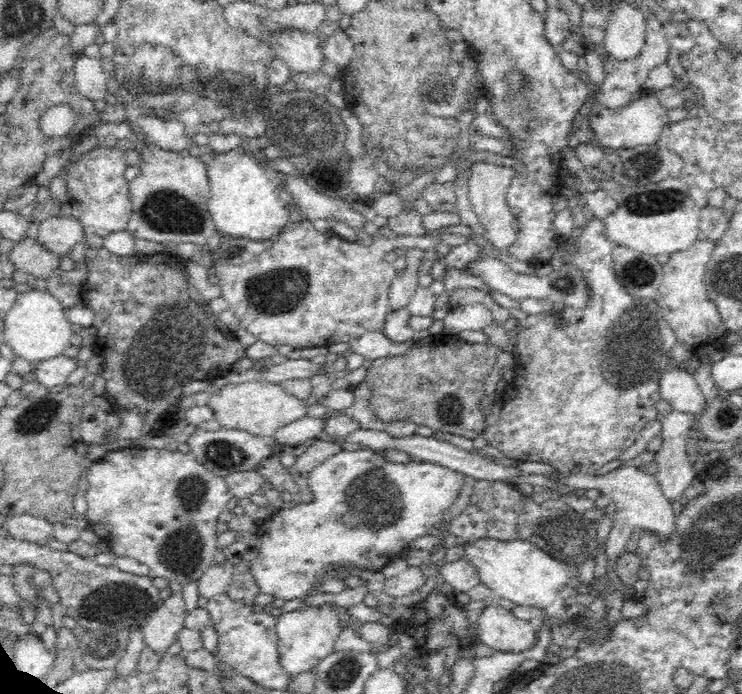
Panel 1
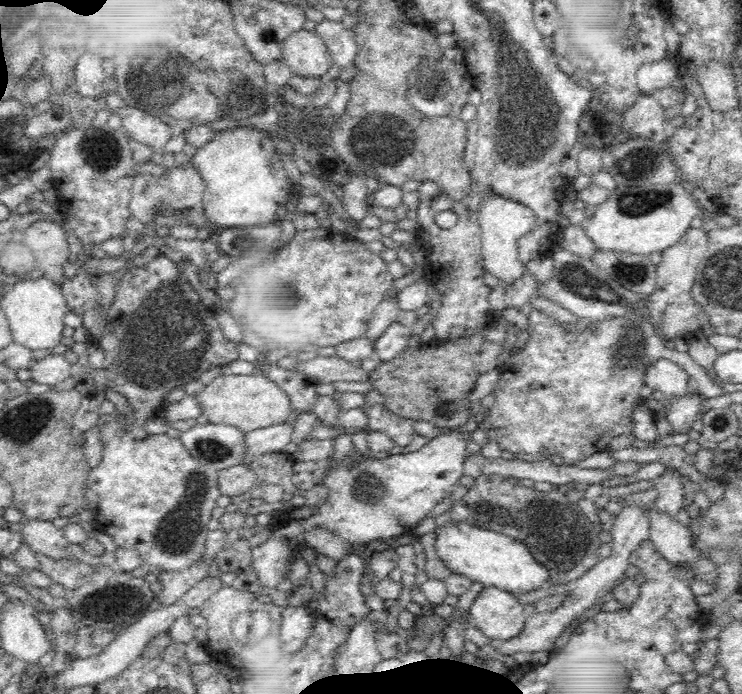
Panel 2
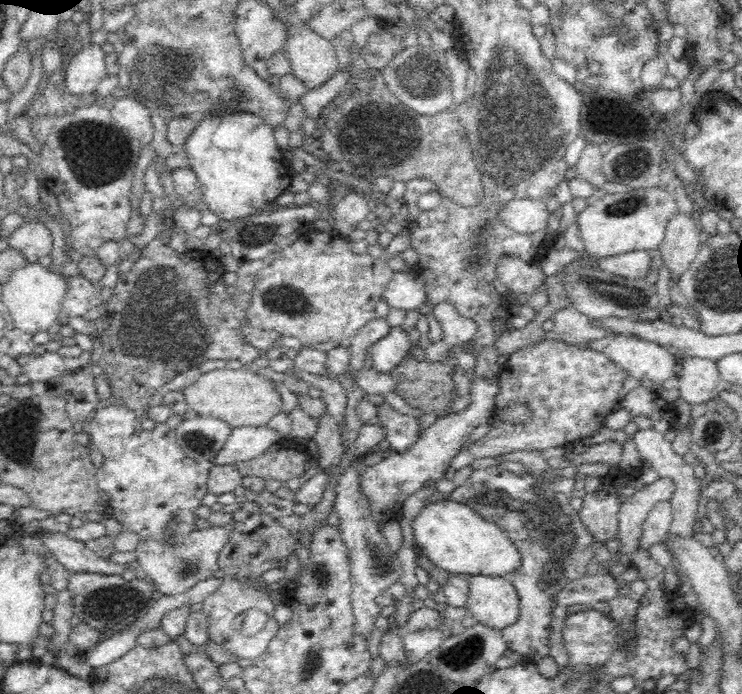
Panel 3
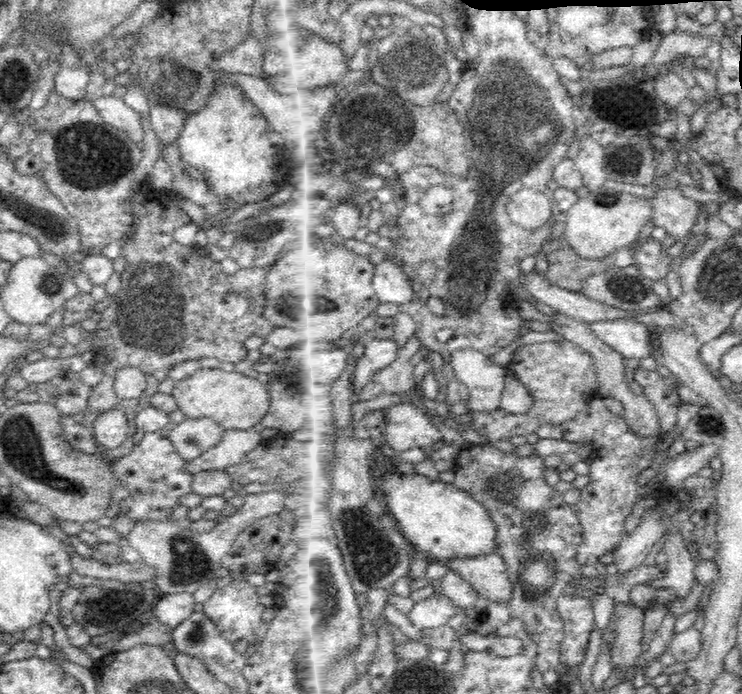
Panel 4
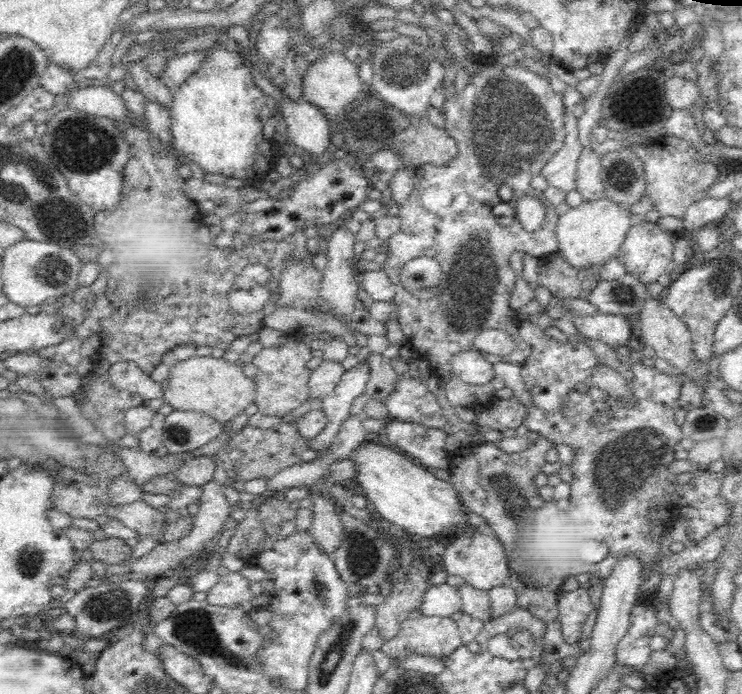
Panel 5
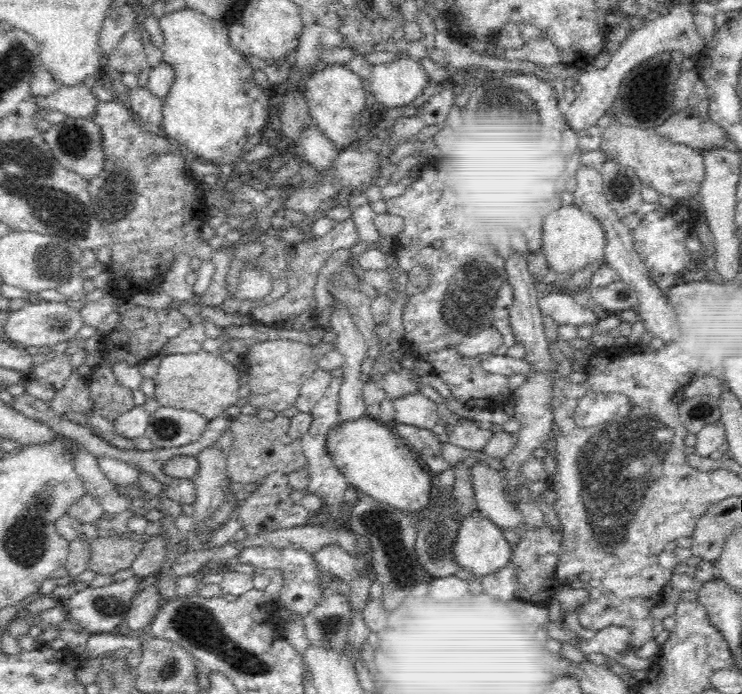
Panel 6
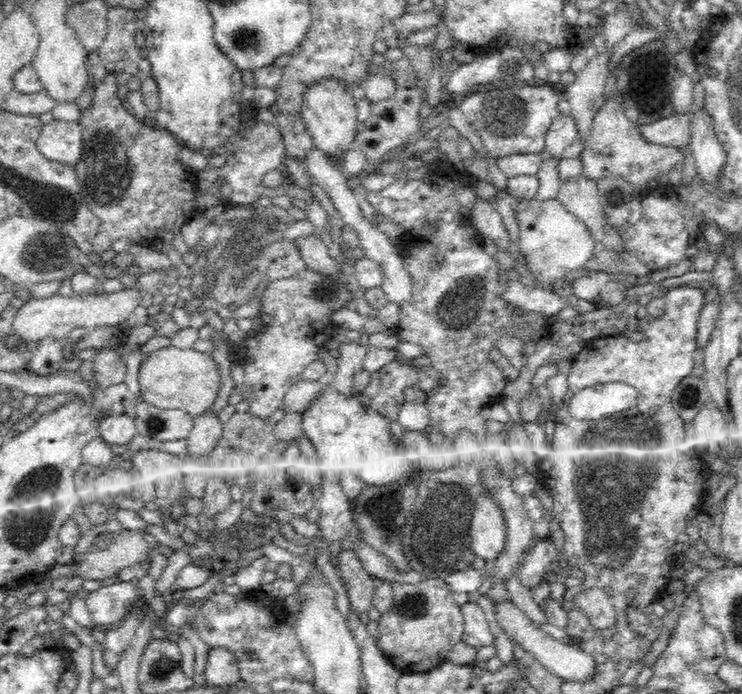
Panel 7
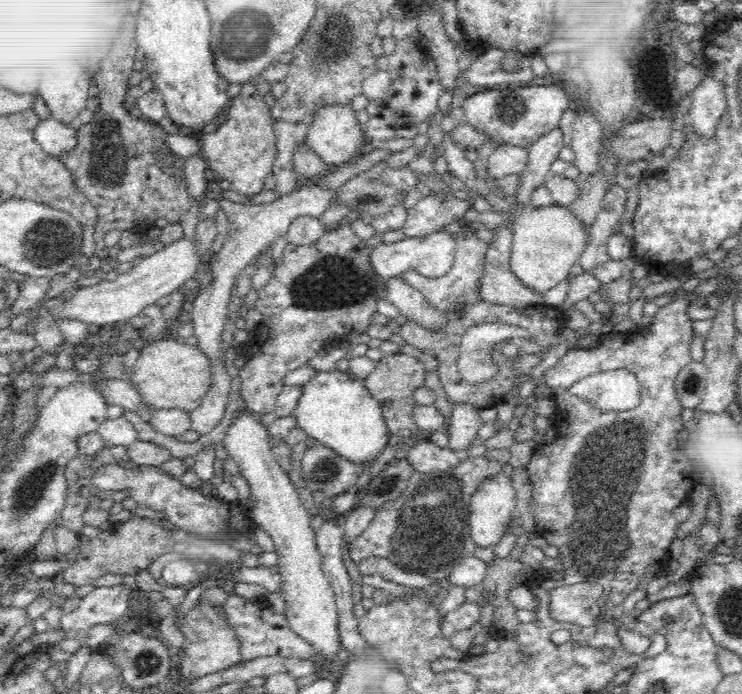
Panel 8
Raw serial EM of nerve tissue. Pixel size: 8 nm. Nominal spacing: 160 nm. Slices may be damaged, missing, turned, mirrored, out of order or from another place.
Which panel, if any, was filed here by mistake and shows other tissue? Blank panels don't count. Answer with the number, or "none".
none

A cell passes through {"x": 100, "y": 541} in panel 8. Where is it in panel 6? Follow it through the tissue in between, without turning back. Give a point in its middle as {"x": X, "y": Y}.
{"x": 110, "y": 555}

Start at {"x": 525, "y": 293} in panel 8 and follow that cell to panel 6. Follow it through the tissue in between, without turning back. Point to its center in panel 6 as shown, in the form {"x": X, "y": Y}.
{"x": 560, "y": 306}

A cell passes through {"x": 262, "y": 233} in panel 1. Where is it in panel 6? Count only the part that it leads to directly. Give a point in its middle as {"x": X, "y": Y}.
{"x": 215, "y": 106}

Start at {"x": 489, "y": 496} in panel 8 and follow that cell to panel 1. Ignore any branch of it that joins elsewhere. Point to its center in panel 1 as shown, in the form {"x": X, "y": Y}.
{"x": 498, "y": 629}

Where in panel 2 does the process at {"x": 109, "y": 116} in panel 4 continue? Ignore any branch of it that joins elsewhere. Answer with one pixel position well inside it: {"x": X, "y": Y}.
{"x": 144, "y": 128}

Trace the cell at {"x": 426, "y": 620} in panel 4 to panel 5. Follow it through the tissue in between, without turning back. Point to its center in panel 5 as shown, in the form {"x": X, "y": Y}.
{"x": 443, "y": 601}

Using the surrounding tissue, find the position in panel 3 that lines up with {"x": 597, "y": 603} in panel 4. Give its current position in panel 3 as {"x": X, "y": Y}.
{"x": 597, "y": 609}

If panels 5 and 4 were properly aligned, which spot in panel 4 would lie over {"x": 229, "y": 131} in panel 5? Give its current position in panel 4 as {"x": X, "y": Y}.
{"x": 229, "y": 137}

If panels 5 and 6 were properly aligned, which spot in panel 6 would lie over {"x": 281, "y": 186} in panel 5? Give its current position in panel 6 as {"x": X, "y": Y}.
{"x": 281, "y": 186}

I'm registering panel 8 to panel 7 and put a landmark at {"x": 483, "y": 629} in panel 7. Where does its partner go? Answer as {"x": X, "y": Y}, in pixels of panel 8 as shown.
{"x": 478, "y": 630}

